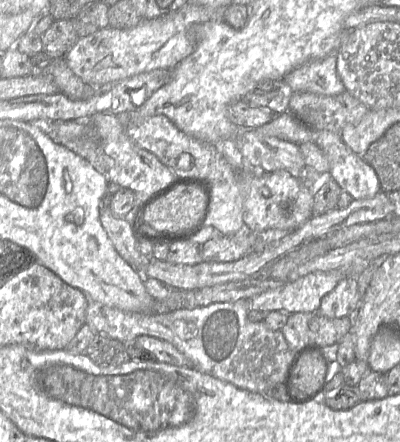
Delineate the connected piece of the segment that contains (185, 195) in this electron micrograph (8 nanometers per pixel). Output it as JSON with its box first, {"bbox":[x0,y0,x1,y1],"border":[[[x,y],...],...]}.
{"bbox":[142,180,209,238],"border":[[[178,180],[148,201],[142,213],[142,221],[151,232],[176,238],[191,238],[204,225],[208,204],[209,193],[205,184]]]}

